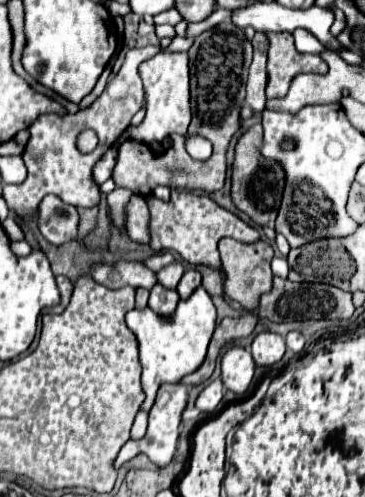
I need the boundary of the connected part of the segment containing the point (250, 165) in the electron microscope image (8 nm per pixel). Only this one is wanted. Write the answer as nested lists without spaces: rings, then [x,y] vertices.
[[[256,124],[236,144],[236,160],[232,166],[232,198],[234,204],[244,214],[248,214],[252,222],[256,222],[258,226],[274,228],[286,186],[286,172],[282,170],[280,162],[264,158],[260,154],[260,146],[262,146],[262,126]]]

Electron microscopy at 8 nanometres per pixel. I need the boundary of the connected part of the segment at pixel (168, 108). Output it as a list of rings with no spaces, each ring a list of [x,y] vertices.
[[[160,52],[140,64],[140,78],[146,90],[146,118],[138,128],[128,128],[124,138],[132,138],[144,144],[154,140],[162,142],[170,134],[186,134],[192,120],[190,108],[190,68],[186,52]]]

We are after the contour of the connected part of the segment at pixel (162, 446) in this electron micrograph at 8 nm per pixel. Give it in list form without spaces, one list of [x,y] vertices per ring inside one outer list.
[[[162,384],[156,396],[156,402],[150,410],[150,420],[148,420],[148,432],[142,440],[128,440],[118,453],[118,458],[114,460],[114,468],[118,470],[125,462],[133,458],[133,444],[136,444],[138,452],[144,452],[152,464],[156,464],[158,468],[168,466],[174,460],[176,448],[178,448],[178,436],[180,436],[180,420],[182,420],[182,412],[186,408],[188,402],[188,390],[184,384]]]

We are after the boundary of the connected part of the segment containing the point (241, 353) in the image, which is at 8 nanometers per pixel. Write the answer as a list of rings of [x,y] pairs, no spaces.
[[[232,346],[222,354],[222,382],[228,390],[244,396],[250,390],[254,378],[254,358],[250,350]]]

